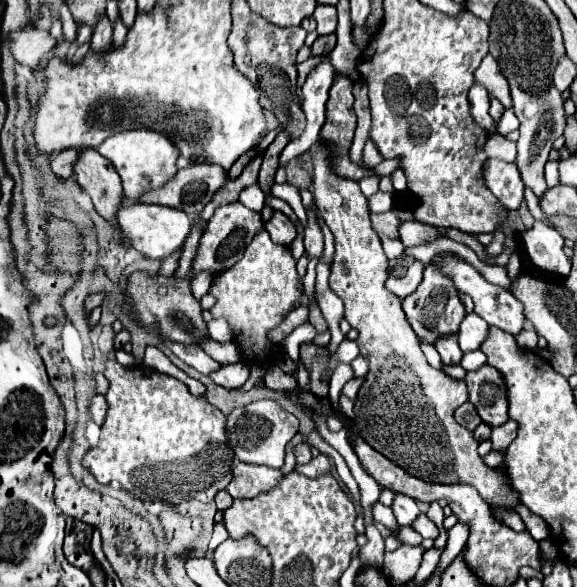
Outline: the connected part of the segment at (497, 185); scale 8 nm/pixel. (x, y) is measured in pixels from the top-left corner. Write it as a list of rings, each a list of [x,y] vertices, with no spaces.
[[[488,159],[484,163],[484,181],[506,209],[518,209],[524,199],[524,181],[514,163]]]

